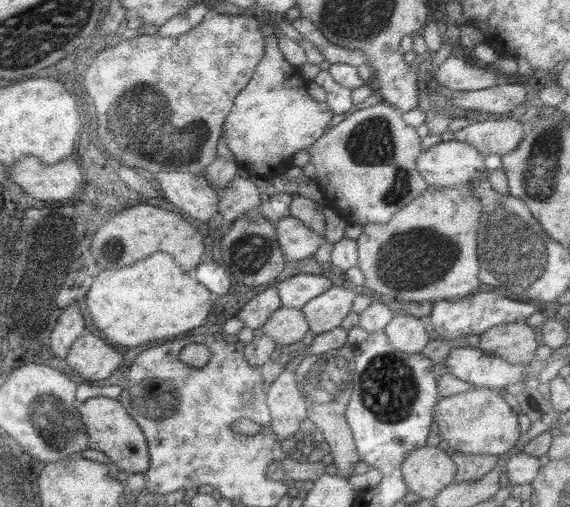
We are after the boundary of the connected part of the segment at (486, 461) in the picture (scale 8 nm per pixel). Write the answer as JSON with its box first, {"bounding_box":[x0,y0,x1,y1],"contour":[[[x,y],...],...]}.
{"bounding_box":[450,452,497,484],"contour":[[[458,452],[450,457],[455,466],[453,482],[456,484],[478,481],[479,478],[486,476],[486,473],[494,469],[497,461],[497,456],[466,455]]]}

